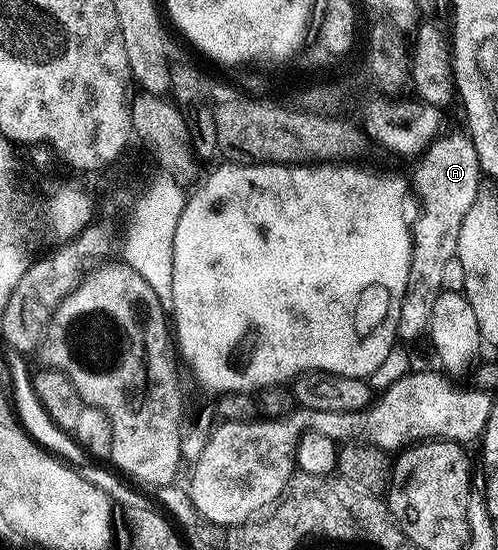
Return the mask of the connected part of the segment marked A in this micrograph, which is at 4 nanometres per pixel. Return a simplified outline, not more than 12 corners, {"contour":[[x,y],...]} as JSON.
{"contour":[[443,133],[419,155],[411,189],[401,339],[427,331],[456,253],[482,192],[472,139]]}

